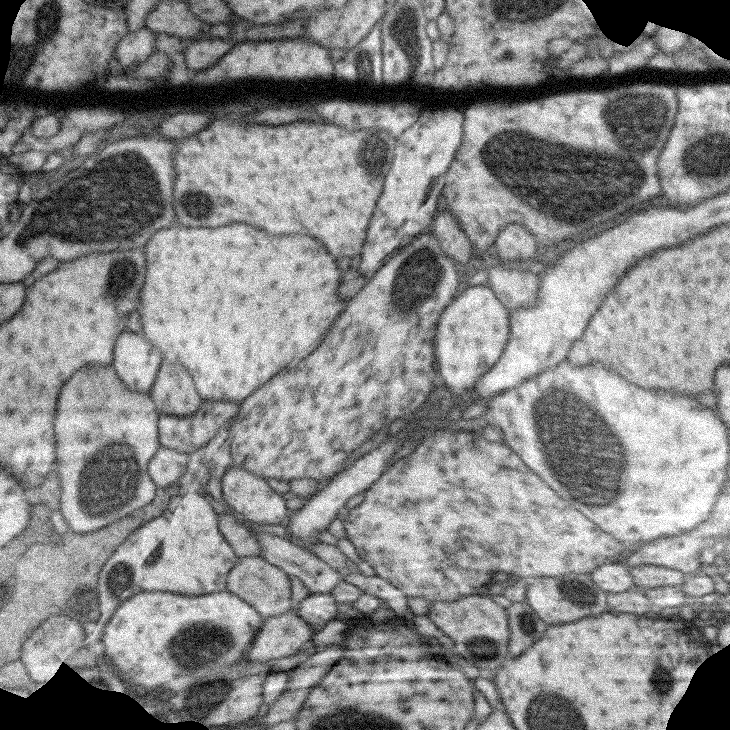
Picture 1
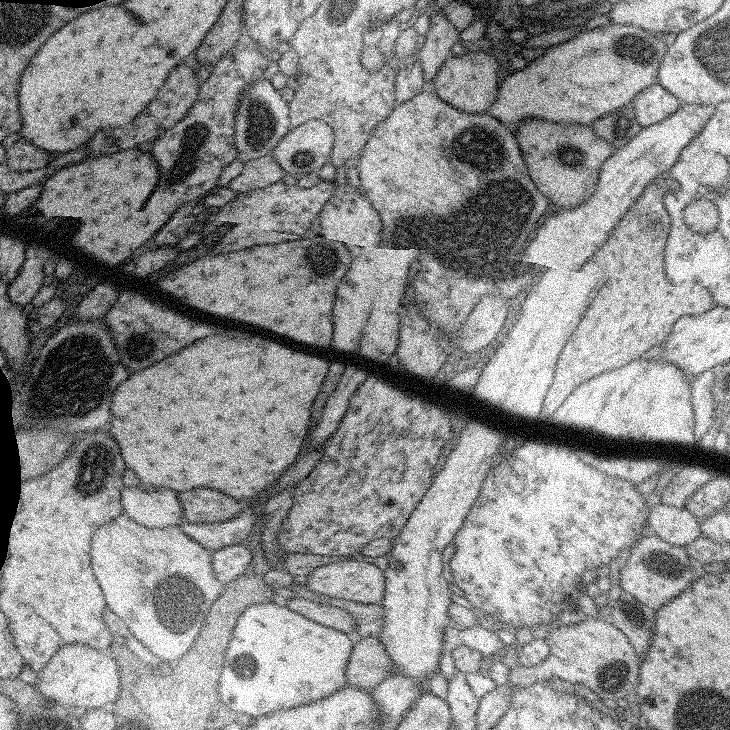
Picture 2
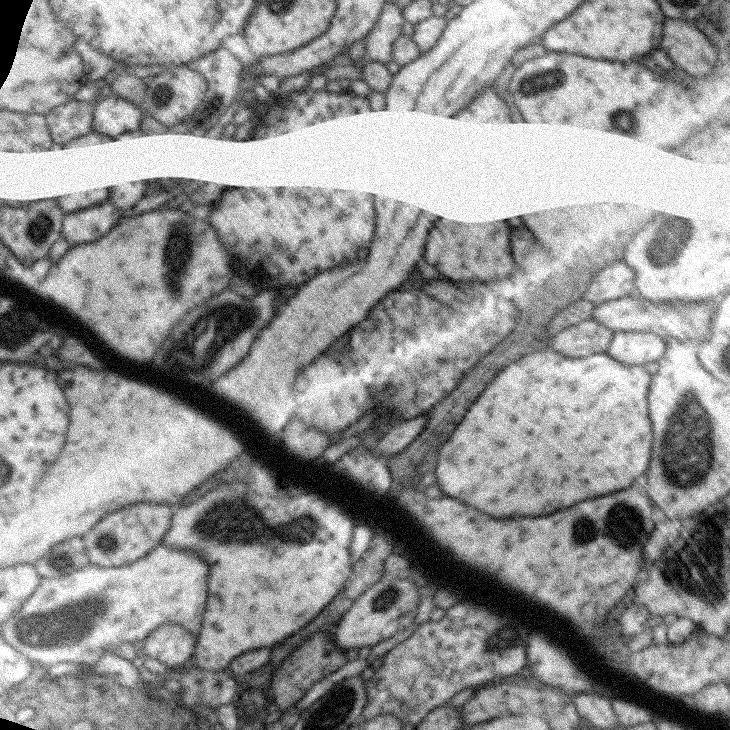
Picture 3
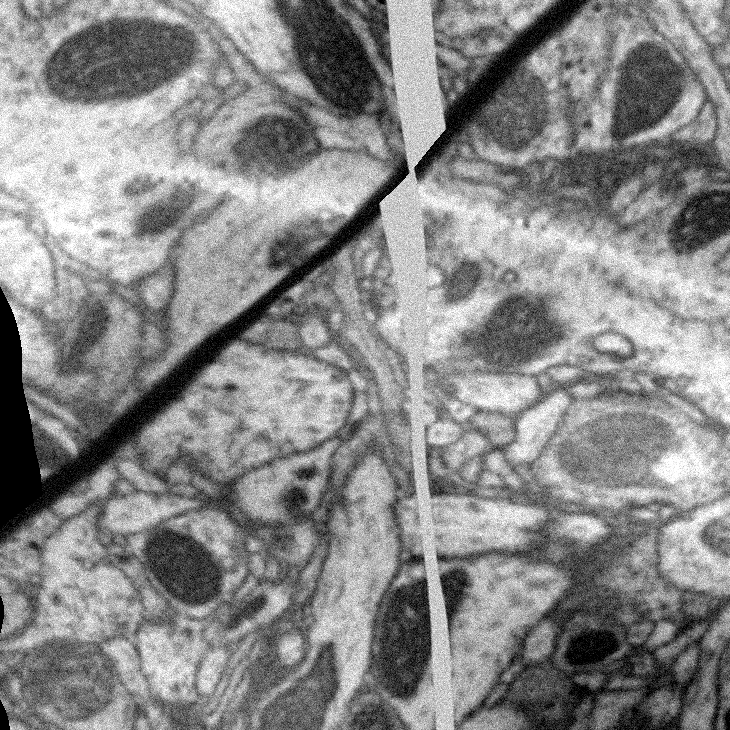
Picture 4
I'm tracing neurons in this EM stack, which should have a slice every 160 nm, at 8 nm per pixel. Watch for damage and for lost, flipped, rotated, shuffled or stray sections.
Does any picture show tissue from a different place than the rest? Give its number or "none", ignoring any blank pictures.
4

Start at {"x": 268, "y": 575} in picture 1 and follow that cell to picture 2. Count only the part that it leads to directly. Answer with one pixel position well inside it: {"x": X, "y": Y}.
{"x": 370, "y": 666}

